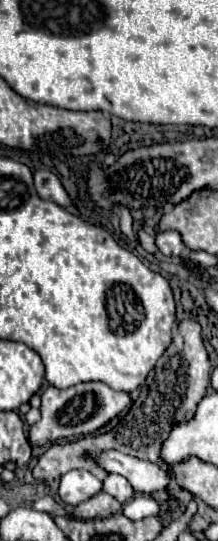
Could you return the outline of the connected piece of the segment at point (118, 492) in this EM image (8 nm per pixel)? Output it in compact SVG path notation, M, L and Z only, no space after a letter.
M109 473L105 479L103 479L103 491L113 495L119 503L125 503L133 497L133 487L129 485L129 481L121 475L115 475L115 473Z

